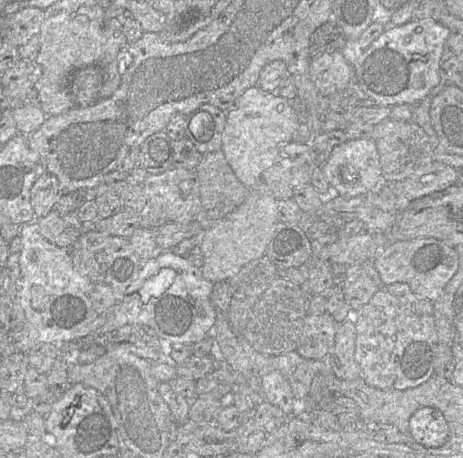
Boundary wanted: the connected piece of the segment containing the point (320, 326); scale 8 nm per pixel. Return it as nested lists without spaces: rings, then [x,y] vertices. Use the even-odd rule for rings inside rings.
[[[328,312],[307,314],[299,336],[298,354],[309,359],[327,358],[338,324]]]

